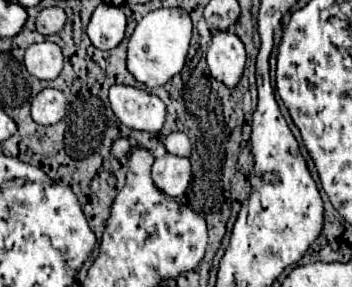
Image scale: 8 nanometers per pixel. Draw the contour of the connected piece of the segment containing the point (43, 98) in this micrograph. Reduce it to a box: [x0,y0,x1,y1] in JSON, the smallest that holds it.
[31,89,67,125]

